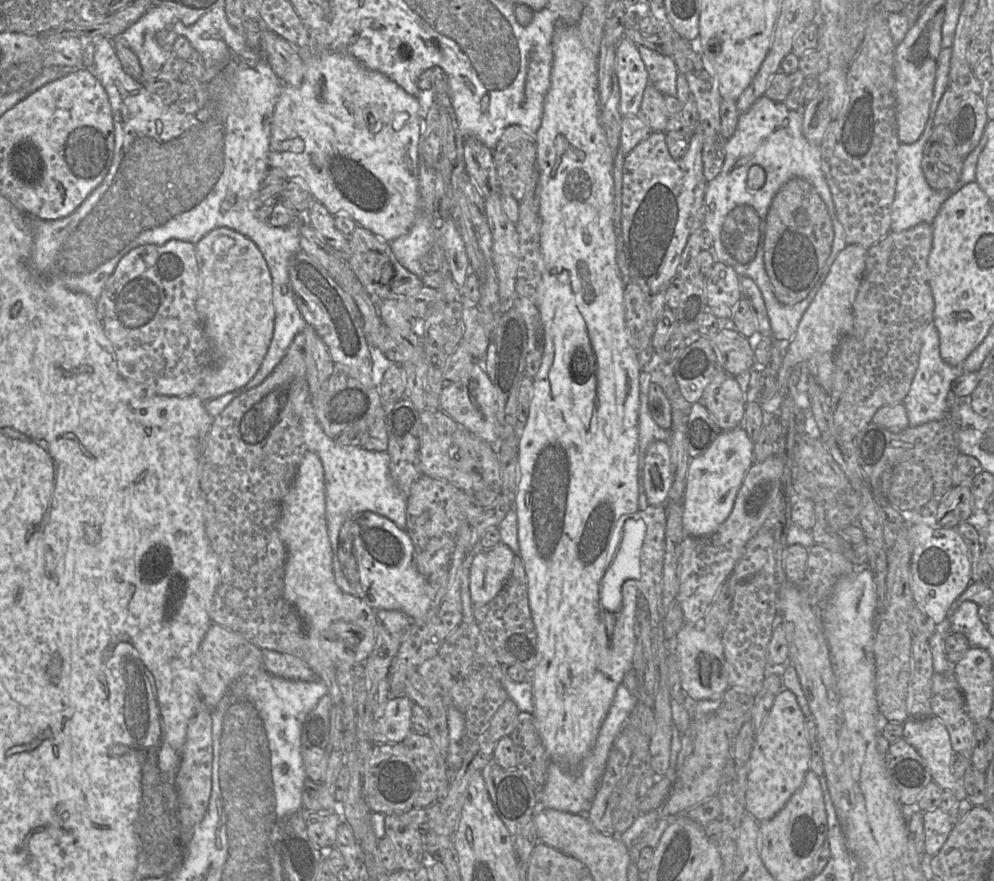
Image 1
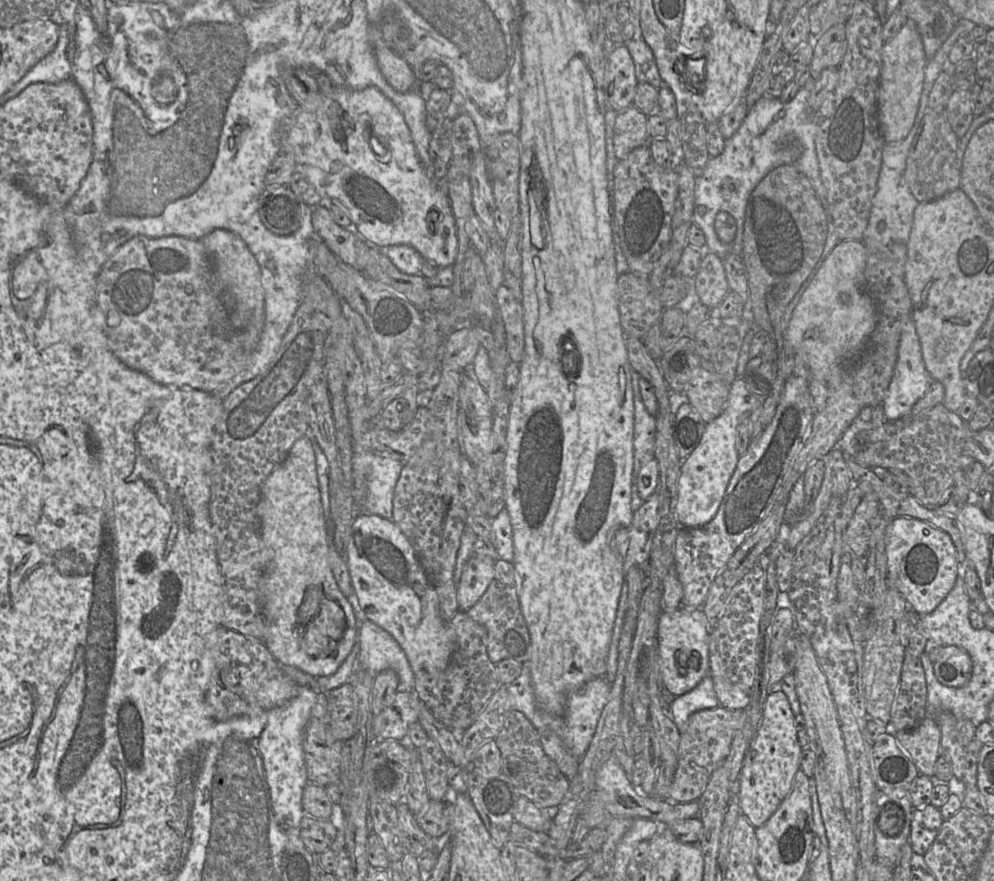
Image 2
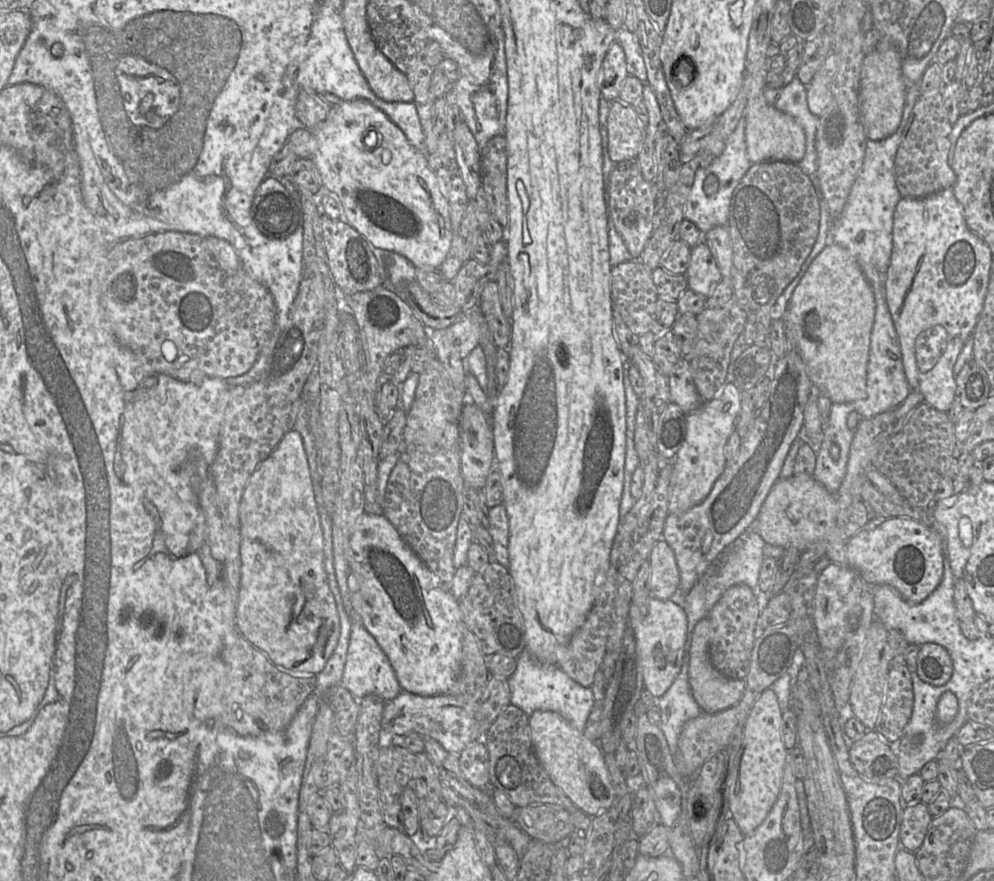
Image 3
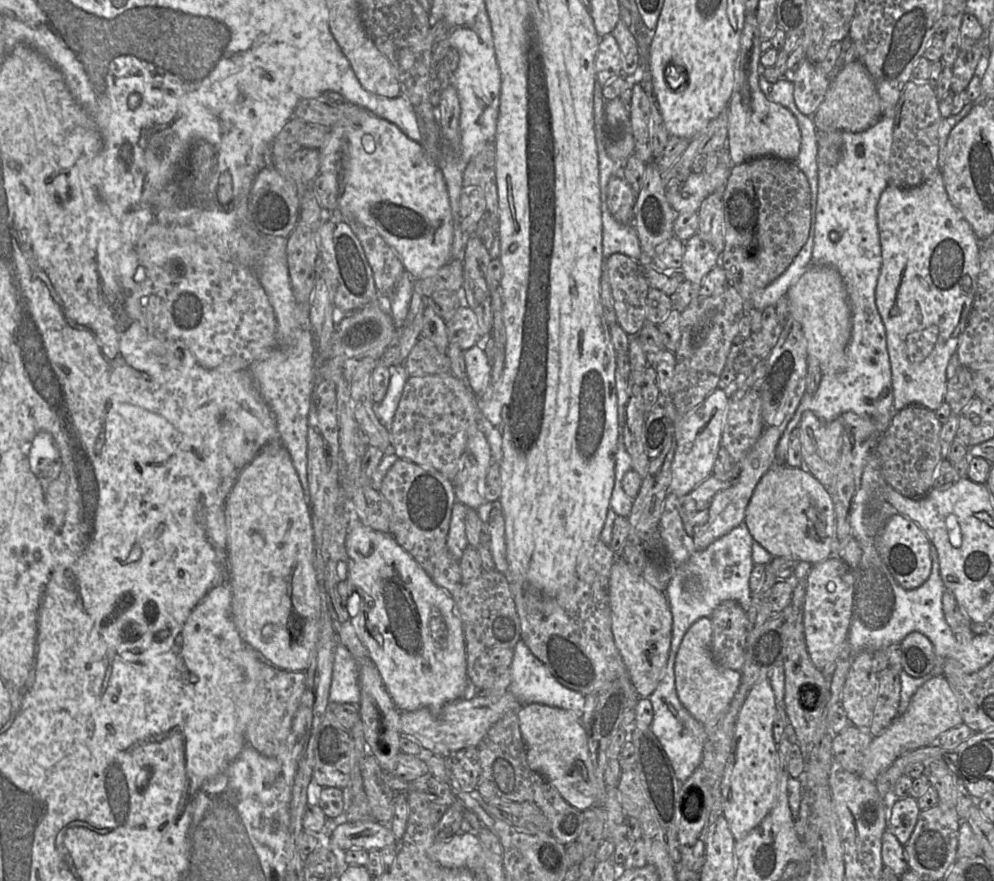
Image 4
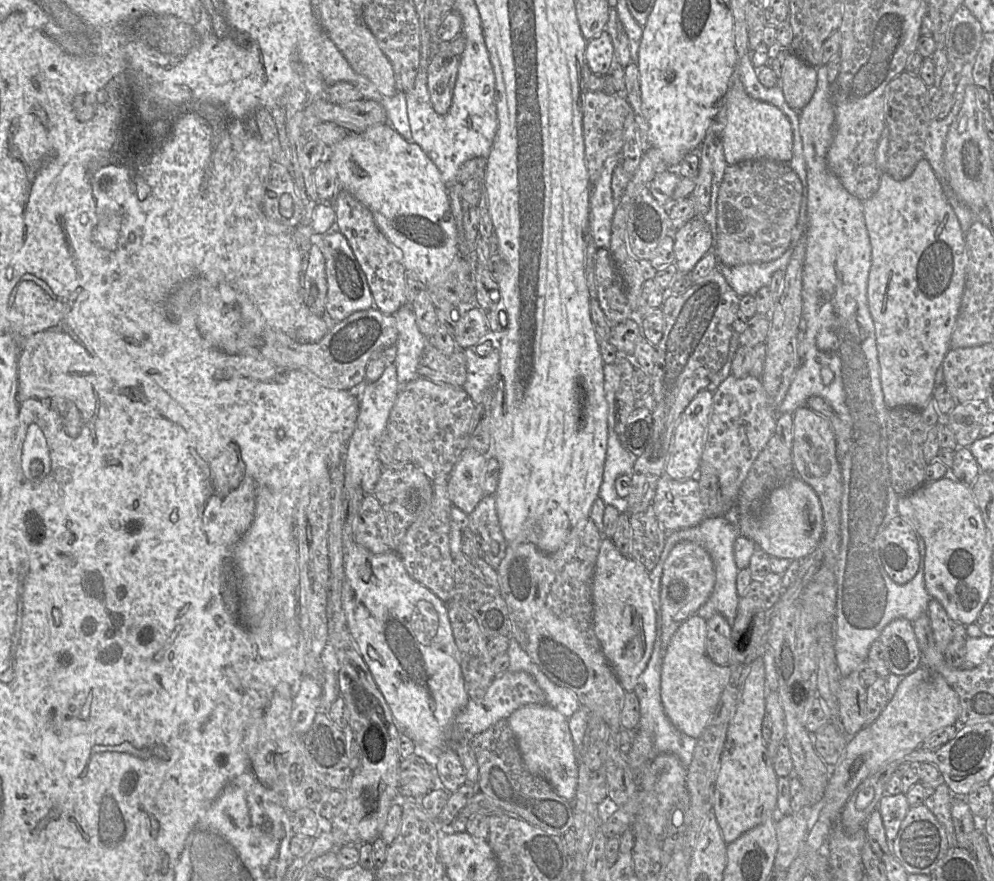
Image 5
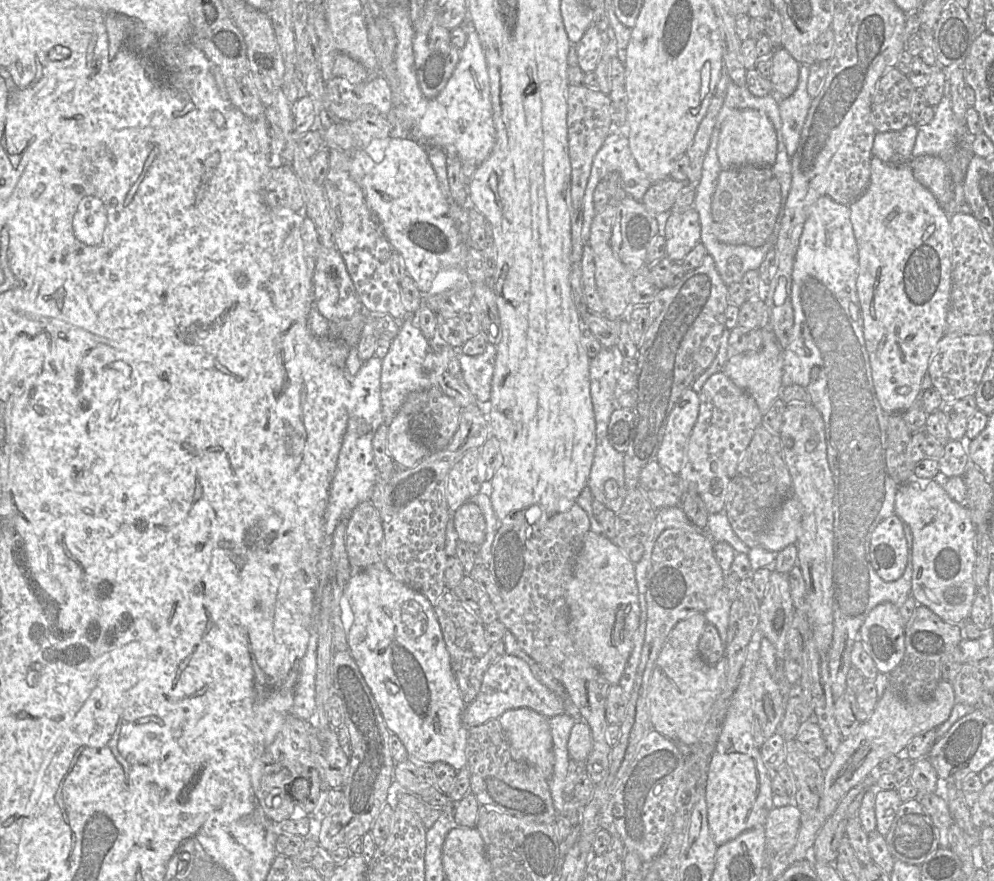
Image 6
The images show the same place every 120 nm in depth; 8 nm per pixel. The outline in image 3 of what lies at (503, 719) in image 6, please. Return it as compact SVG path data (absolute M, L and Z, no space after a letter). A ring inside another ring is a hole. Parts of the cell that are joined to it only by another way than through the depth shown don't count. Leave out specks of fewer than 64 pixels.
M536 710L529 716L529 725L535 754L553 783L590 816L609 809L616 792L598 745L557 712Z

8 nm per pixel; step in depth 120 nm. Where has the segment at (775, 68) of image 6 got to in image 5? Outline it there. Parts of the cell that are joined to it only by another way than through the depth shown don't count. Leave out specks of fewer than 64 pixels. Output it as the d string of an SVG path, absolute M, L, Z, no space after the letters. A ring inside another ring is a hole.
M790 52L783 62L778 82L789 106L800 111L810 102L816 90L817 67Z

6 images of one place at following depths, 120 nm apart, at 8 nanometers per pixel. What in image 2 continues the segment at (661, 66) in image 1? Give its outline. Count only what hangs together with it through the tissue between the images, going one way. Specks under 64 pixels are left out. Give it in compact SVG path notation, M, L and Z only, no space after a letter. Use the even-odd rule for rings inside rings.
M631 39L626 44L635 64L638 81L647 82L656 88L666 86L659 74L650 47L641 39Z

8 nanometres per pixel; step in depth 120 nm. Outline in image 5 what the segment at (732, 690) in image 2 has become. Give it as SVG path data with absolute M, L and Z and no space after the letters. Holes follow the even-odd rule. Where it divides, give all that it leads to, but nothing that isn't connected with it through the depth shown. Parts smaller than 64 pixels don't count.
M695 614L670 639L661 666L661 701L670 722L682 733L698 739L712 719L731 669L712 662L705 652L707 620Z

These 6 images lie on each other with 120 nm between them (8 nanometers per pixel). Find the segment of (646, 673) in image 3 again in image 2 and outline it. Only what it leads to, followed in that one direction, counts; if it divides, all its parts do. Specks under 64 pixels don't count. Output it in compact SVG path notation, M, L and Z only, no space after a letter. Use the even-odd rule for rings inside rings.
M680 607L674 612L662 612L658 619L657 638L659 651L659 665L663 682L668 691L677 696L693 690L706 676L709 675L709 643L713 627L707 621L701 608L688 609Z

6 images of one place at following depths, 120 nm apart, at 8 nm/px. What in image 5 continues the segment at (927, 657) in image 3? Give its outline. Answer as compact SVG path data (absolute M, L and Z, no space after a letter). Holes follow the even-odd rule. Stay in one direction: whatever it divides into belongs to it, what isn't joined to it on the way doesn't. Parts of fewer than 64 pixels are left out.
M898 618L890 622L877 638L879 656L892 674L906 676L922 665L922 650L912 622Z

